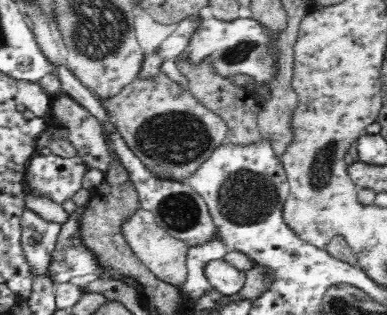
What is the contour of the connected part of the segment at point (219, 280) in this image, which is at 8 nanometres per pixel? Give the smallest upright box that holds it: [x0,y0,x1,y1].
[204,259,246,295]

